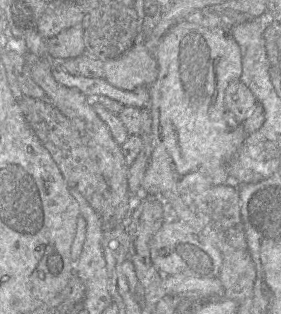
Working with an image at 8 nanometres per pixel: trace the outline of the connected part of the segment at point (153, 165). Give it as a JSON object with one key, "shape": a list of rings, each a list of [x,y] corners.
{"shape":[[[182,21],[174,26],[158,46],[154,55],[158,76],[149,86],[148,112],[152,125],[153,151],[150,164],[142,181],[142,193],[161,196],[166,193],[197,193],[229,182],[227,164],[240,150],[247,134],[239,125],[230,127],[225,119],[225,92],[232,81],[242,74],[241,50],[230,33],[221,28],[207,28]]]}

